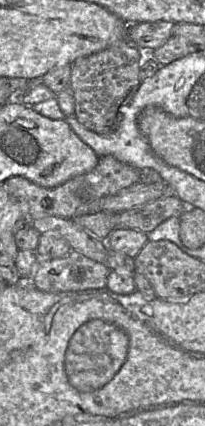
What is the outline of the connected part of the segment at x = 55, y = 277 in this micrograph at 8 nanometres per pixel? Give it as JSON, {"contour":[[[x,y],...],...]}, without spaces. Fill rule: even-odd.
{"contour":[[[71,250],[67,256],[62,258],[39,258],[36,272],[30,282],[41,291],[53,293],[101,289],[106,288],[109,271],[110,269],[106,264],[96,262],[81,253]]]}

